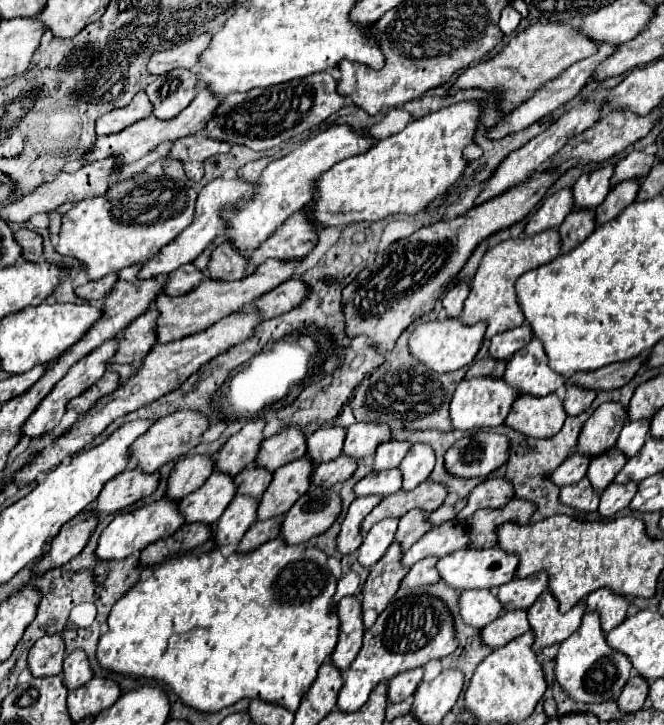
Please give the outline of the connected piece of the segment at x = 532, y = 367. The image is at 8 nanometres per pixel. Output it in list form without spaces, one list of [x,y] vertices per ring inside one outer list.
[[[532,339],[508,359],[504,381],[518,393],[534,397],[542,397],[564,387],[564,377],[554,375],[554,371],[546,367],[546,353],[538,339]]]

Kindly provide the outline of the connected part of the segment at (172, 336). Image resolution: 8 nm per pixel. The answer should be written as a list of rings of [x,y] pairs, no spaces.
[[[268,259],[268,261],[264,261],[258,267],[258,271],[254,271],[252,275],[246,275],[244,279],[238,279],[238,281],[204,279],[188,295],[170,297],[170,295],[162,293],[160,299],[156,301],[156,307],[160,311],[160,319],[158,319],[158,343],[170,343],[170,341],[178,341],[182,337],[188,337],[188,335],[206,331],[218,319],[222,319],[222,317],[226,317],[226,315],[242,309],[246,303],[256,301],[258,297],[262,297],[268,291],[272,291],[274,287],[278,287],[282,281],[288,281],[294,275],[294,271],[296,271],[298,265],[300,265],[300,261]]]

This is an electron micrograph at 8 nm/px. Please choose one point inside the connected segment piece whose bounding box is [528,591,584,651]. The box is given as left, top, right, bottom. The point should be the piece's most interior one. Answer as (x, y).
(549, 626)

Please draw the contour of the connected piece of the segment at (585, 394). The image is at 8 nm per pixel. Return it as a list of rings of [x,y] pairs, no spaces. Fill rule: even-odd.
[[[566,387],[564,409],[568,415],[580,415],[590,409],[594,397],[596,397],[596,391],[582,391],[580,387]]]

